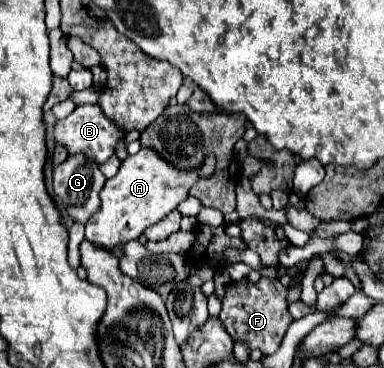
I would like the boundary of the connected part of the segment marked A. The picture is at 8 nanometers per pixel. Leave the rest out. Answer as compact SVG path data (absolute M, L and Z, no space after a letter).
M142 148L138 154L122 160L118 174L106 180L100 192L102 206L98 214L94 214L86 224L86 240L94 242L96 246L114 250L118 244L138 238L148 226L160 222L172 210L176 210L176 206L188 198L188 190L198 180L208 180L214 174L214 170L216 170L214 154L208 154L198 168L180 170L178 166L162 158L156 150Z

